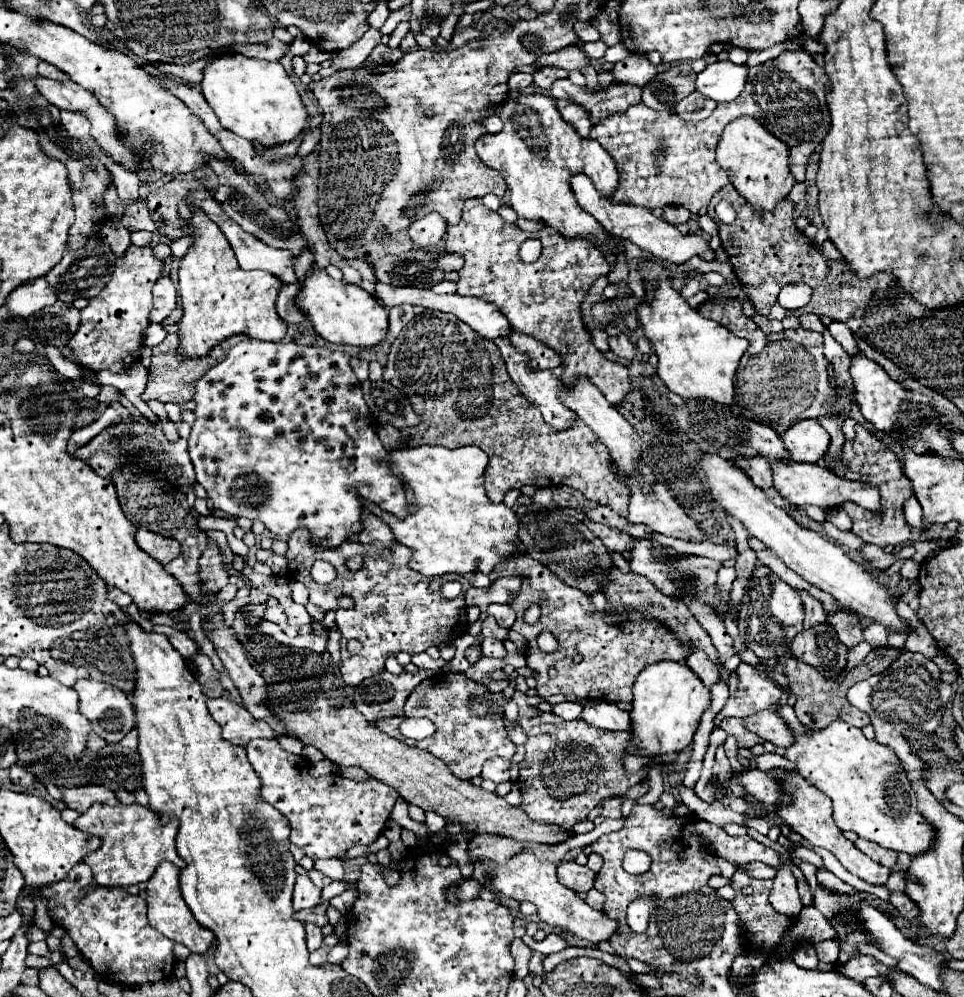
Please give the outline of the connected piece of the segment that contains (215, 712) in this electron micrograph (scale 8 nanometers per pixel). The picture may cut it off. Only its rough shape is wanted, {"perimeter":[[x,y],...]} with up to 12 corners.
{"perimeter":[[223,697],[209,699],[209,711],[223,739],[247,745],[271,739],[275,731]]}

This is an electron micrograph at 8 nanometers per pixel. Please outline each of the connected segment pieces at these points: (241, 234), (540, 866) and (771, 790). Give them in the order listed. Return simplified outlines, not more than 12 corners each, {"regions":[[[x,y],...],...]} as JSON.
{"regions":[[[213,197],[183,201],[203,209],[231,243],[241,269],[263,269],[284,284],[297,281],[290,251],[247,235]],[[606,818],[563,845],[527,843],[495,863],[495,891],[597,945],[617,923],[557,881],[565,853],[621,829]],[[759,769],[731,773],[745,793],[767,807],[779,801],[779,785]]]}

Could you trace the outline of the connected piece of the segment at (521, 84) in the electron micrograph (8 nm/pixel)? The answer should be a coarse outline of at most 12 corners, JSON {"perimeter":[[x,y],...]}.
{"perimeter":[[513,73],[507,81],[509,91],[531,85],[533,75]]}

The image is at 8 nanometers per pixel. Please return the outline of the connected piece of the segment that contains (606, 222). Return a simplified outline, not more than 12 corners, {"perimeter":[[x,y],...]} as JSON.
{"perimeter":[[587,175],[569,183],[579,205],[607,233],[655,259],[715,259],[699,235],[643,207],[599,195]]}

